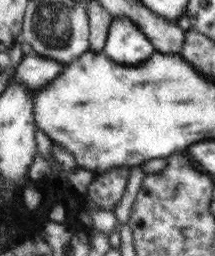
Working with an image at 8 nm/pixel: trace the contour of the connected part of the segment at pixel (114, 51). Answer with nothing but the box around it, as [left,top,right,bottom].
[103,18,154,65]

